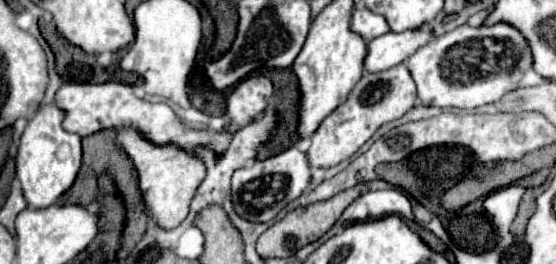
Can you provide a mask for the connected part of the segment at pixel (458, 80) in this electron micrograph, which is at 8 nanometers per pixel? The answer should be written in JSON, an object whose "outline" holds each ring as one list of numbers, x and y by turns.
{"outline":[[500,21,484,27,460,25,420,47,406,63,424,105,476,109,500,101,518,87,518,81,532,69,532,51,516,27]]}

